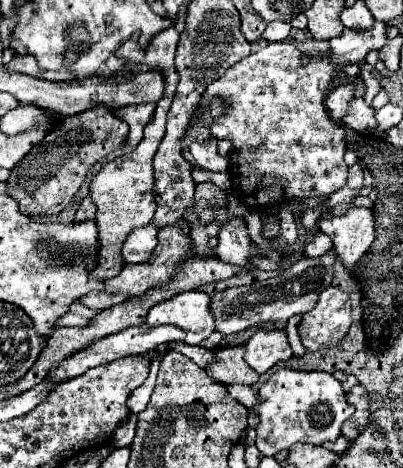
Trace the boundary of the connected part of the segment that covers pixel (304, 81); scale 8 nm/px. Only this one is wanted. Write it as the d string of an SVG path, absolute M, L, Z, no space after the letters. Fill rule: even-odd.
M375 20L370 30L354 32L344 30L338 38L330 40L332 60L328 58L312 58L308 66L300 66L300 50L296 50L290 42L276 42L260 48L258 52L242 58L226 70L222 78L212 82L202 94L202 102L198 104L198 118L210 116L212 100L220 98L224 102L224 112L218 118L212 118L208 130L214 138L232 140L234 152L230 154L230 174L234 178L234 194L246 206L264 206L272 202L286 200L290 196L296 198L310 198L310 196L324 196L336 192L346 182L348 166L344 162L346 152L346 128L340 122L330 118L324 98L332 88L334 80L340 80L340 72L334 70L336 66L346 66L352 62L364 60L368 50L379 50L387 40L385 22Z

